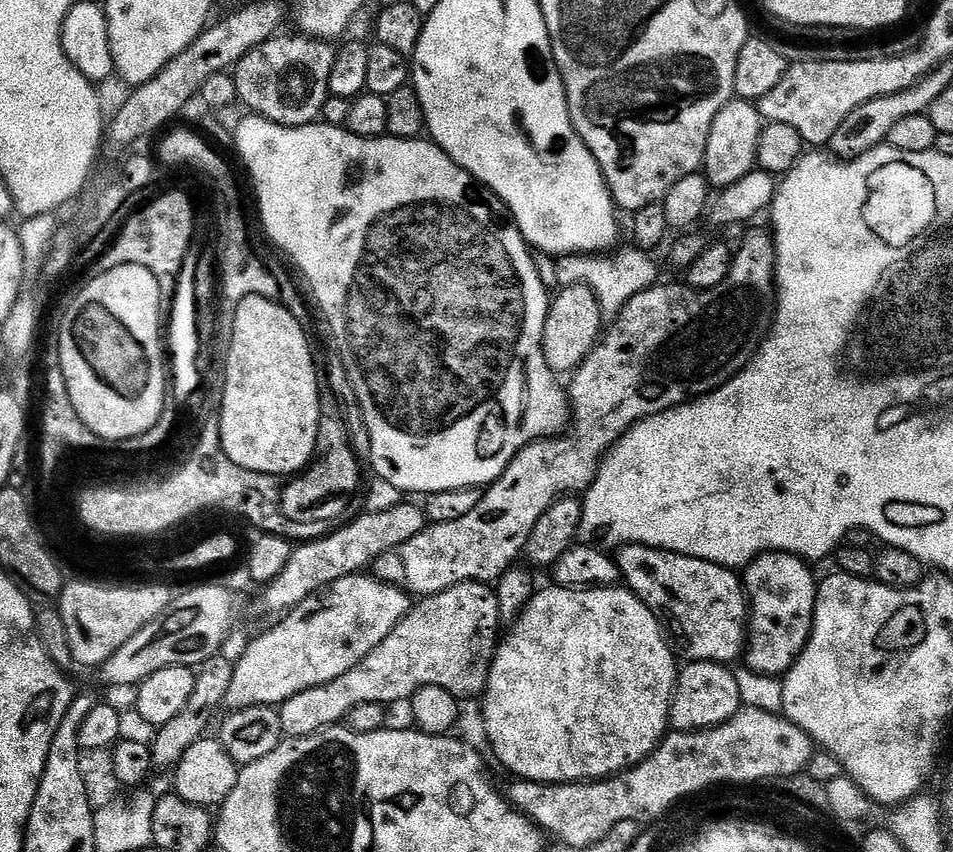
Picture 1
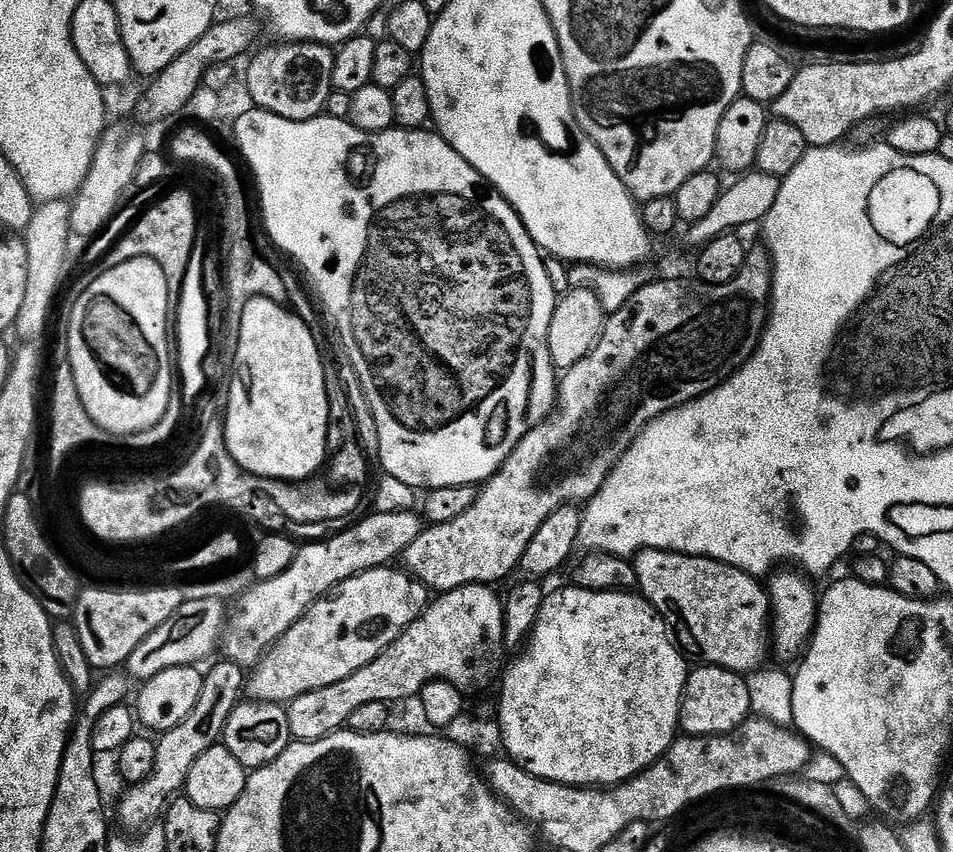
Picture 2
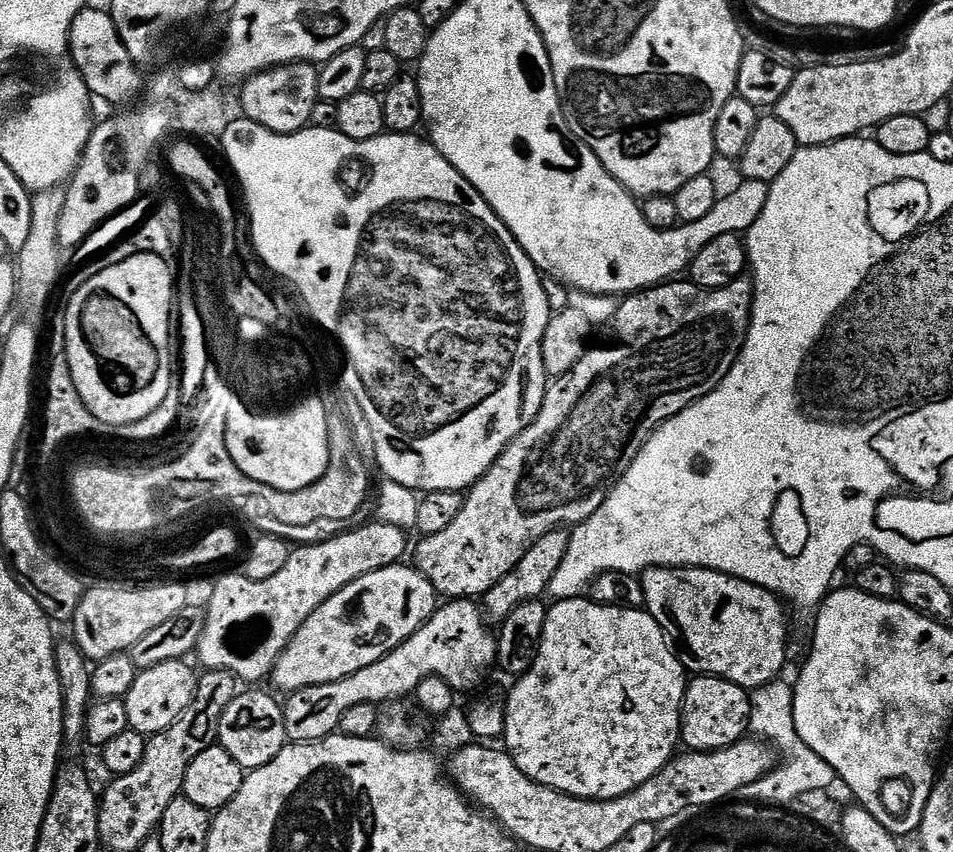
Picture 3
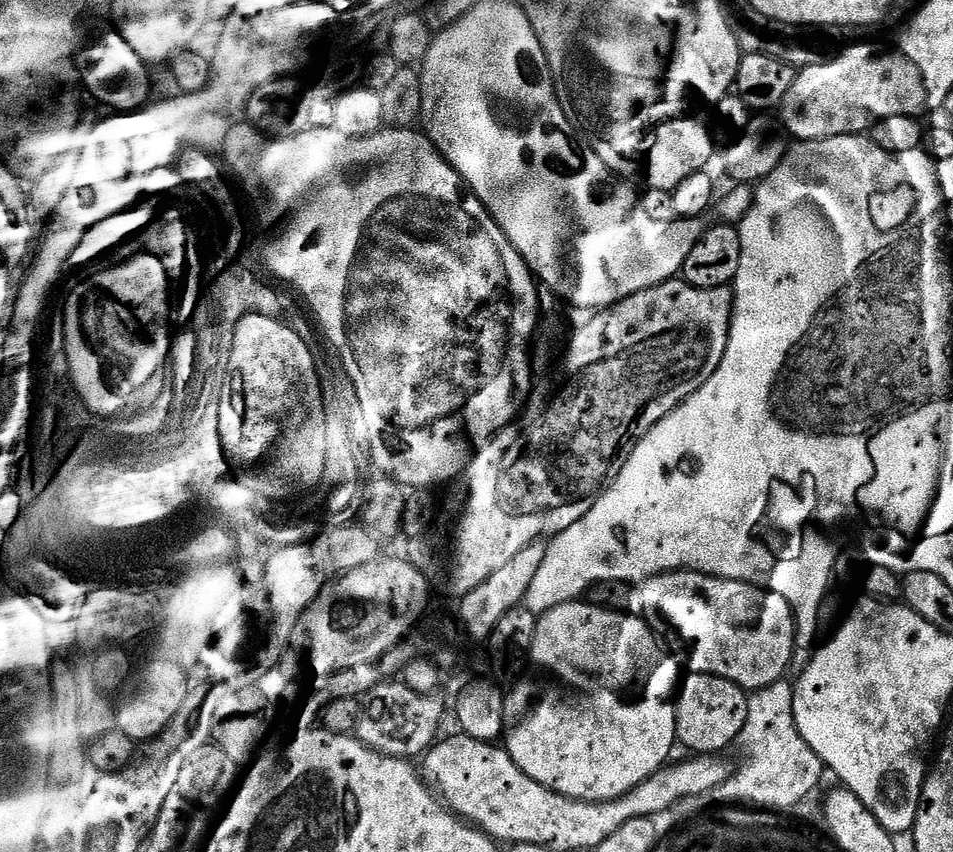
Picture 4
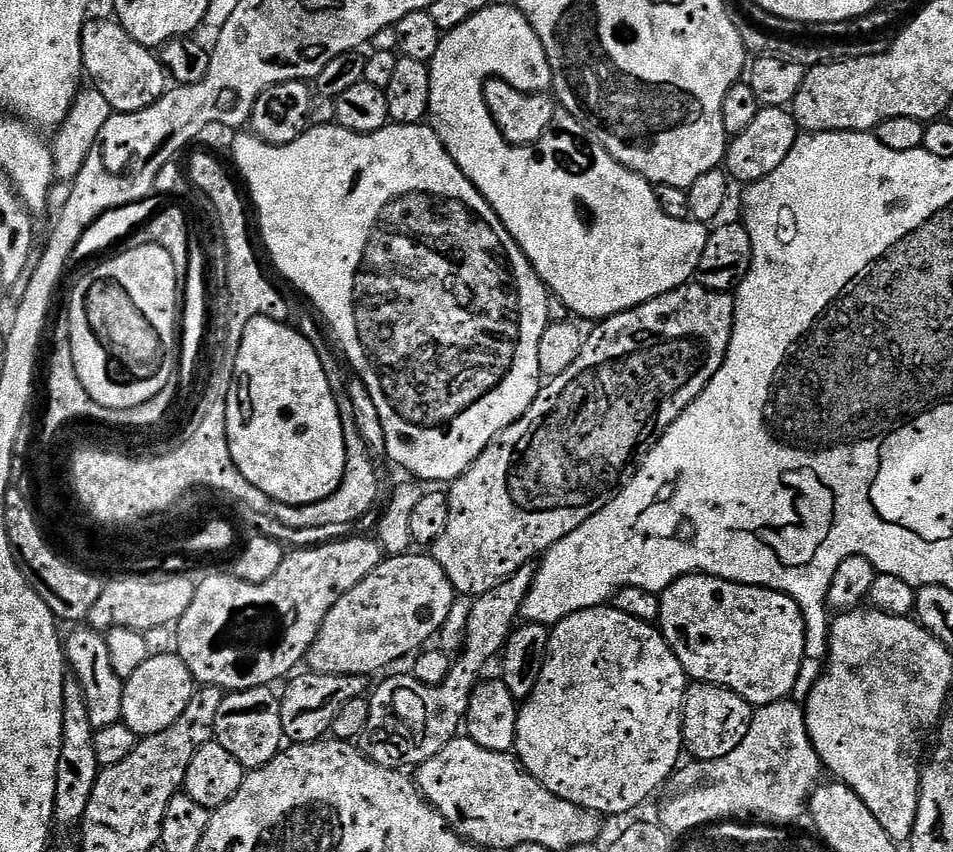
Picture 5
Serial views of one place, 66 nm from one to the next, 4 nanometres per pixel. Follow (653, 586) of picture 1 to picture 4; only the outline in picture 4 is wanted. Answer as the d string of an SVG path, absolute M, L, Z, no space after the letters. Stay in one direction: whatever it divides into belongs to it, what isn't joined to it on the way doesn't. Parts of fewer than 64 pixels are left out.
M691 570L669 572L659 577L657 584L660 585L654 588L655 611L664 615L665 622L680 635L681 642L688 647L688 664L692 672L726 678L745 690L768 688L787 677L784 675L796 652L798 625L790 602L786 602L782 594L774 594L756 584L723 580Z

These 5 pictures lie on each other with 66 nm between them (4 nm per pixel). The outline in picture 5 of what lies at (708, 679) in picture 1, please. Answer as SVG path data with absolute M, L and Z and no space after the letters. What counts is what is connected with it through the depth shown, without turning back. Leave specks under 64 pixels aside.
M689 683L688 692L684 695L684 748L692 751L700 760L715 762L730 754L746 738L752 725L753 705L747 704L742 697L728 688L717 684Z

